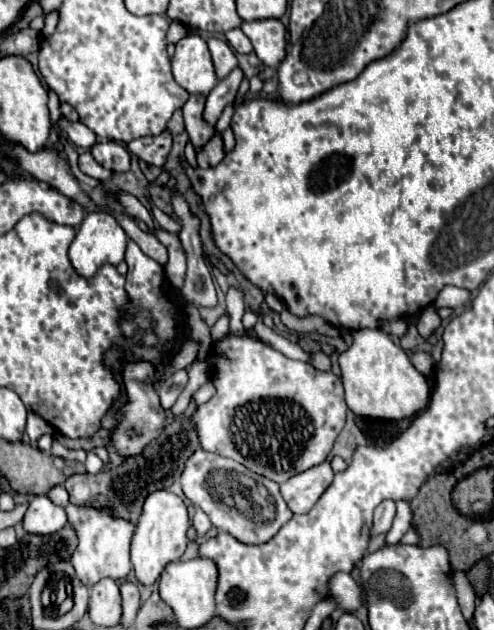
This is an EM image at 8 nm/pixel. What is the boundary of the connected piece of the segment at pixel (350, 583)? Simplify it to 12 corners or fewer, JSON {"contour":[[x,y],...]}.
{"contour":[[336,573],[330,595],[336,605],[354,613],[362,591],[348,573]]}

